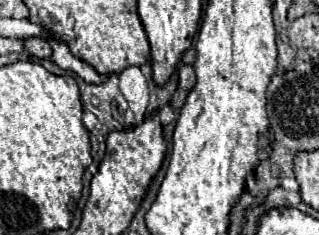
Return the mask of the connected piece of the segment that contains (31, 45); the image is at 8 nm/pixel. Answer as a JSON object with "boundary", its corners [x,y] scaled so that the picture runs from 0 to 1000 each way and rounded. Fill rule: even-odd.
{"boundary":[[[100,157],[100,166],[82,166],[75,191],[82,191],[82,217],[88,217],[94,234],[119,243],[119,251],[150,251],[150,243],[163,234],[163,200],[157,200],[150,174],[138,174],[138,166]]]}

